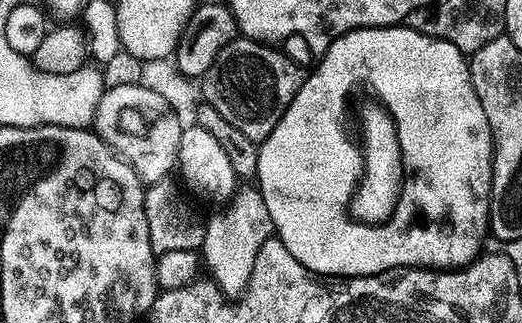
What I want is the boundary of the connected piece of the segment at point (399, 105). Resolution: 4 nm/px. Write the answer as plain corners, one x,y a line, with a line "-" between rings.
400,24
398,26
371,26
367,30
351,30
347,34
342,34
340,38
333,40
331,47
318,59
317,65
322,68
327,76
337,76
341,80
357,80
360,84
368,82
375,89
377,94
375,96
387,106
399,132
399,147
403,157
403,190
399,194
395,211
382,224
368,224
356,220
354,217
346,216
341,204
347,202
347,197
351,195
354,180
357,178
357,166
355,166
353,158
349,158
349,156
335,156
329,142
323,140
321,110
313,104
305,104
301,100
294,99
293,104
289,104
285,116
281,116
277,128
273,128
270,136
259,146
259,173
257,175
257,188
263,194
265,208
269,208
274,233
283,241
285,248
289,248
293,260
297,260
314,274
341,278
364,278
367,274
386,274
400,268
454,270
474,262
476,258
480,257
481,251
484,249
484,247
482,248
483,237
486,239
489,234
493,143
489,120
485,120
485,108
481,108
481,100
477,100
477,92
471,83
471,67
465,55
445,40
430,38
421,32
409,29
405,24

